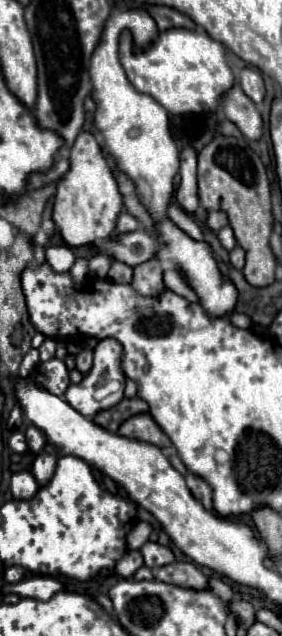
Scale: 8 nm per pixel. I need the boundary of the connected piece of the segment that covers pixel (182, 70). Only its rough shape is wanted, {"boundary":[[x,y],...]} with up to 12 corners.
{"boundary":[[168,29],[138,55],[128,81],[172,115],[214,113],[236,85],[226,47]]}

